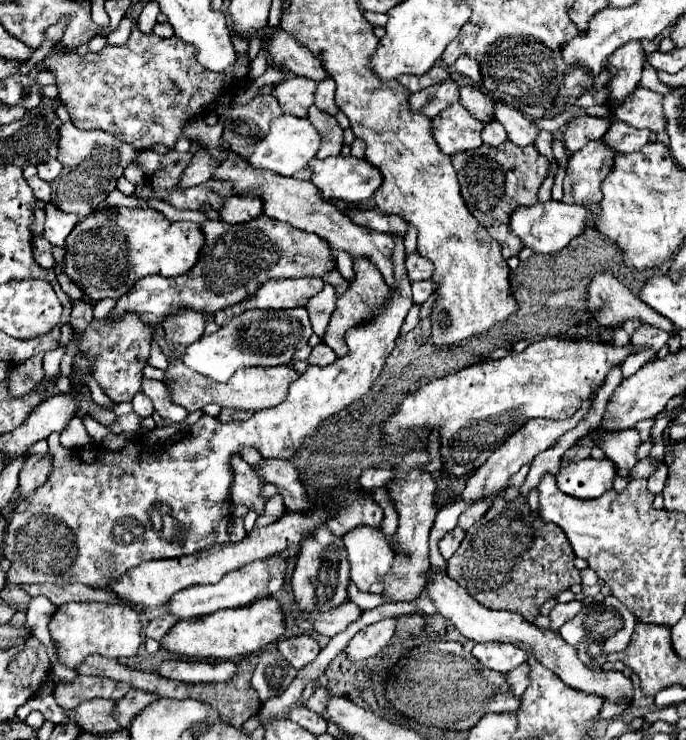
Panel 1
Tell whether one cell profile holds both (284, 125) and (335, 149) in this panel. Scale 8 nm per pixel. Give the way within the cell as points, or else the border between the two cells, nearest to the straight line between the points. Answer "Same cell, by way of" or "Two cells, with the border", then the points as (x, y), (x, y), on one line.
Two cells, with the border (307, 117), (311, 121), (311, 124), (313, 124), (313, 126), (317, 129), (317, 132), (319, 132), (321, 137), (320, 148), (317, 152), (317, 157)

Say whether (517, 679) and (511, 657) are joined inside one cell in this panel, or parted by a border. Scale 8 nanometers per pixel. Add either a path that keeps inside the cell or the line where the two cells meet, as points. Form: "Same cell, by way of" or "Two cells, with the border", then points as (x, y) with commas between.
Two cells, with the border (505, 675), (507, 674), (507, 672), (511, 672), (511, 670), (515, 670), (515, 668), (518, 668), (521, 664), (526, 663)

